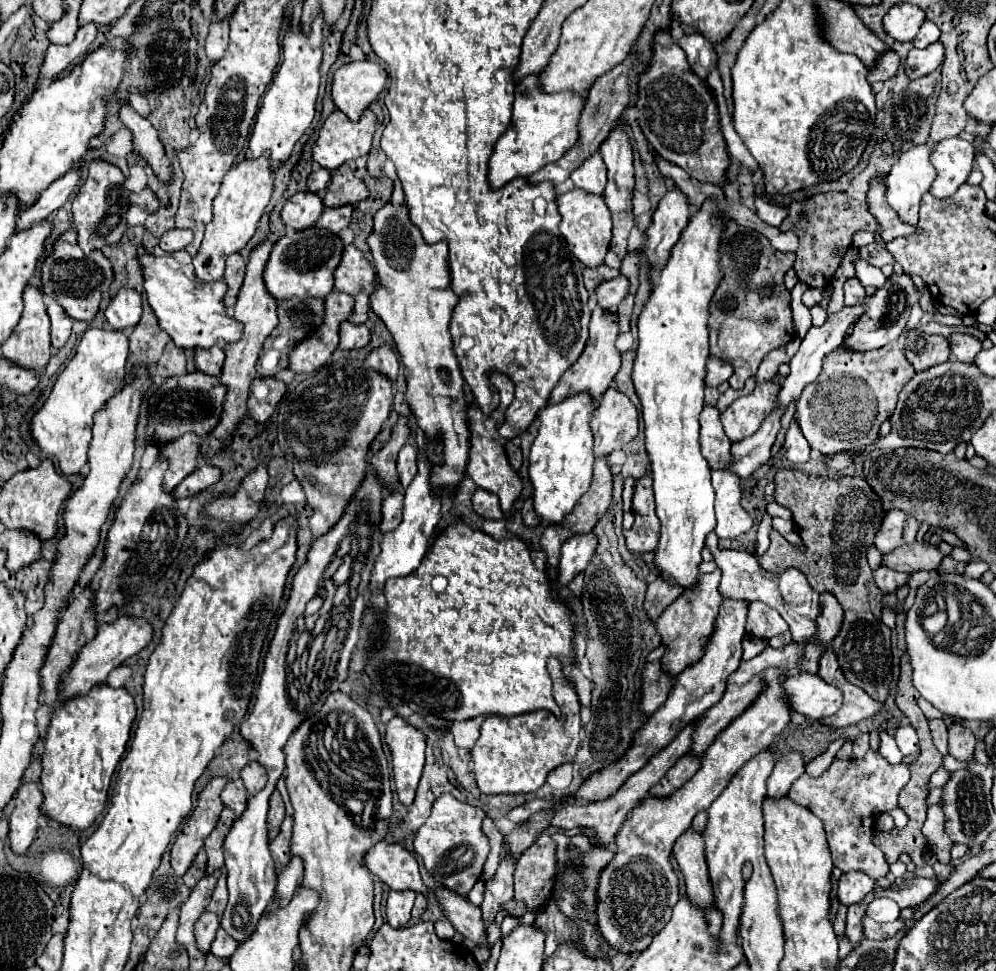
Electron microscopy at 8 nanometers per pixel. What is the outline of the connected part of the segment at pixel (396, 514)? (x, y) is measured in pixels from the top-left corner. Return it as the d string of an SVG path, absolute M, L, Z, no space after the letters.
M392 492L384 498L382 524L380 524L382 534L394 530L400 524L400 520L402 520L402 502L404 502L404 496L400 492Z

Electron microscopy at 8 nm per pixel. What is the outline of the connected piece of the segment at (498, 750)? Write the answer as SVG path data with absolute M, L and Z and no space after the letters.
M548 658L548 672L552 680L558 680L560 686L560 710L562 716L556 718L548 710L534 710L522 716L488 716L480 728L480 738L472 748L472 770L476 776L476 784L484 794L520 794L520 792L536 792L544 782L550 770L558 768L564 762L572 762L580 744L580 700L570 682L562 672L562 664L558 658Z

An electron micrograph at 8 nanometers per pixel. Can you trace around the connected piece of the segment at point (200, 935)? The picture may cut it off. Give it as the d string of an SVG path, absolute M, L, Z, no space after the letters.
M204 912L198 922L194 924L194 936L196 936L196 942L198 942L198 948L202 948L202 952L210 952L210 944L216 936L216 930L218 930L220 922L218 922L218 916L214 916L212 912Z

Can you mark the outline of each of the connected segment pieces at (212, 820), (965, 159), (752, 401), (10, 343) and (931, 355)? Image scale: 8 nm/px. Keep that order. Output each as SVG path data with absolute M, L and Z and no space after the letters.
M224 778L210 780L208 786L200 792L196 808L182 824L182 830L170 850L170 864L176 876L182 876L190 868L198 850L204 846L204 838L214 830L220 816L220 808L224 806L220 800L220 792L224 786Z
M946 138L936 144L930 162L938 172L930 194L948 198L966 182L974 168L974 144L962 138Z
M766 382L766 384L758 384L754 392L750 392L748 396L736 398L720 414L726 436L732 442L740 442L752 436L760 428L762 420L766 418L766 412L774 408L778 392L780 392L780 384Z
M28 284L22 298L22 320L2 344L2 354L24 368L44 368L50 360L50 318L42 300L44 294Z
M918 328L904 330L904 356L914 366L916 372L930 368L934 364L942 364L948 360L948 340L944 336L924 334Z

